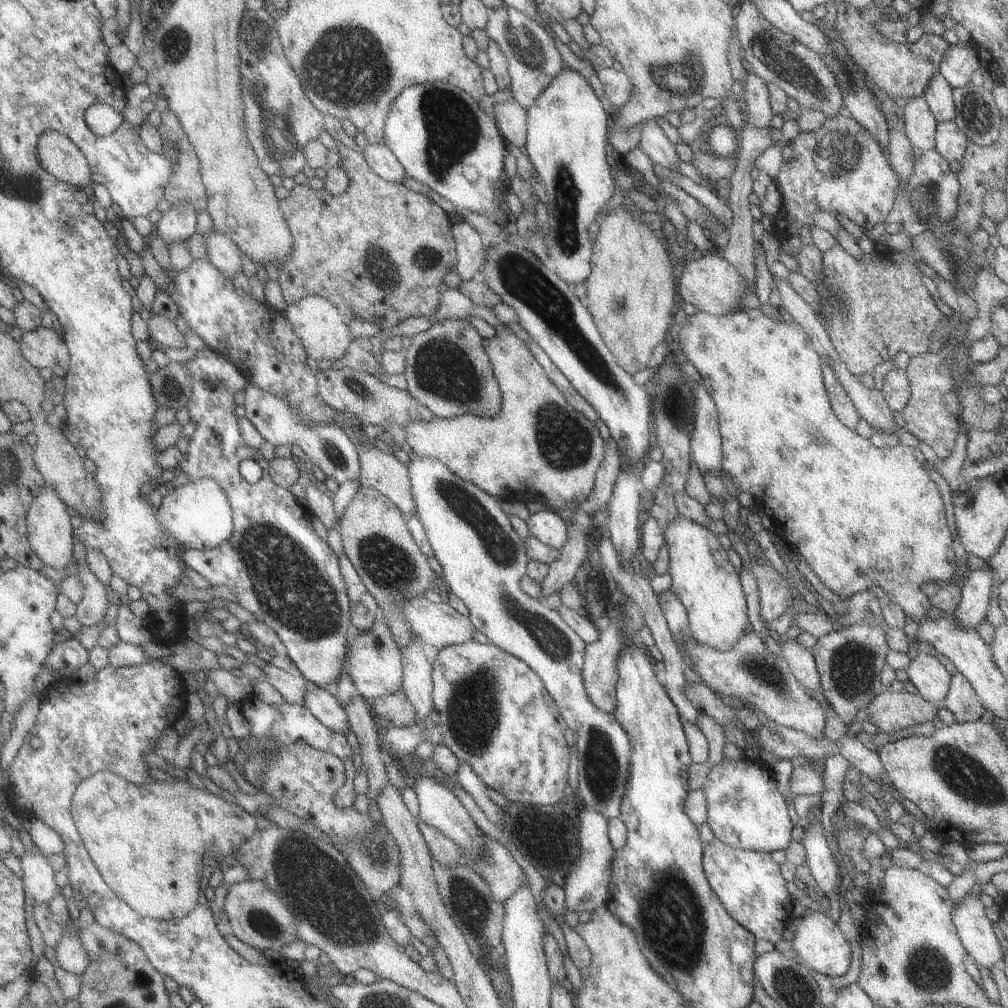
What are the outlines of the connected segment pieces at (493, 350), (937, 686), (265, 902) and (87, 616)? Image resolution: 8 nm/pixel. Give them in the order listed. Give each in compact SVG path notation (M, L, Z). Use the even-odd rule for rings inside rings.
M446 289L441 307L433 318L435 323L449 319L460 319L462 316L472 316L483 319L496 329L496 336L487 339L484 344L489 360L493 364L493 372L500 382L501 396L504 405L501 412L493 418L483 418L473 415L463 415L454 419L436 417L432 421L411 421L404 426L407 430L407 442L415 453L441 459L461 478L477 485L492 497L500 499L502 491L520 494L525 492L533 499L548 502L555 508L568 504L582 502L593 492L595 475L603 460L605 441L600 432L586 416L571 408L559 389L548 379L542 366L538 364L530 348L519 340L506 325L500 324L491 314L491 310L476 305L459 289Z
M918 653L906 666L906 678L918 689L923 700L940 704L949 692L952 676L934 655Z
M248 880L230 887L225 912L230 918L234 935L246 945L259 949L268 956L275 957L282 946L298 939L297 917L273 889L263 881Z
M87 562L77 563L78 575L85 583L85 596L80 602L77 617L83 626L94 626L94 624L104 623L104 616L111 608L112 602L108 600L110 586L105 585L94 573L94 570Z

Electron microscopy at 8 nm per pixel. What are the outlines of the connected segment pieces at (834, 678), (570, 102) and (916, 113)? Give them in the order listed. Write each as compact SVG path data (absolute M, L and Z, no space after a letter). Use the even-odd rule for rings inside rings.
M859 621L823 635L811 649L821 681L820 690L844 723L850 725L856 720L858 711L865 709L878 694L885 690L881 684L881 671L889 650L884 626L868 625Z
M569 69L562 70L527 109L527 158L536 170L547 197L548 232L545 244L548 259L556 266L555 274L559 279L572 286L585 283L591 274L593 240L588 229L599 218L599 209L616 193L616 183L612 180L605 150L611 120L612 116L604 111L603 102L593 92L592 86L578 72Z
M923 96L908 99L901 107L902 126L912 148L920 151L934 149L938 123Z

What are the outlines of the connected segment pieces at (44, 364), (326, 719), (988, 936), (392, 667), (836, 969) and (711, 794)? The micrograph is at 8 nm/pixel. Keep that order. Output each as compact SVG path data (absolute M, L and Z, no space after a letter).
M38 328L34 331L26 331L19 341L24 357L34 364L39 370L54 368L60 360L60 348L65 338L54 328Z
M310 681L304 705L332 731L347 734L351 730L347 708L338 701L334 689Z
M968 894L953 908L953 924L967 956L976 965L992 969L1005 956L978 894Z
M383 615L377 619L373 629L360 631L359 636L350 642L345 674L355 681L357 693L370 703L378 698L397 694L404 688L405 662L402 647Z
M821 909L808 912L794 919L796 932L790 942L800 964L810 971L825 974L830 977L840 977L847 973L851 961L851 945L845 935L839 930L837 922L826 916Z
M748 754L738 761L724 757L709 768L702 790L707 805L706 824L720 843L772 853L786 849L792 841L793 825L786 800L778 791L775 770L758 757Z

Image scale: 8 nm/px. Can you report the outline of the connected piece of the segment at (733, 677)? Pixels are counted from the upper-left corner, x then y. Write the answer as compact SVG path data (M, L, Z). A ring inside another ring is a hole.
M754 630L743 636L730 648L730 651L718 651L695 644L686 634L684 636L686 654L694 660L692 667L700 674L702 682L714 693L741 698L744 704L751 706L763 719L773 721L814 737L824 735L826 712L814 697L806 694L804 688L789 672L788 664L780 655L767 650L762 635Z

